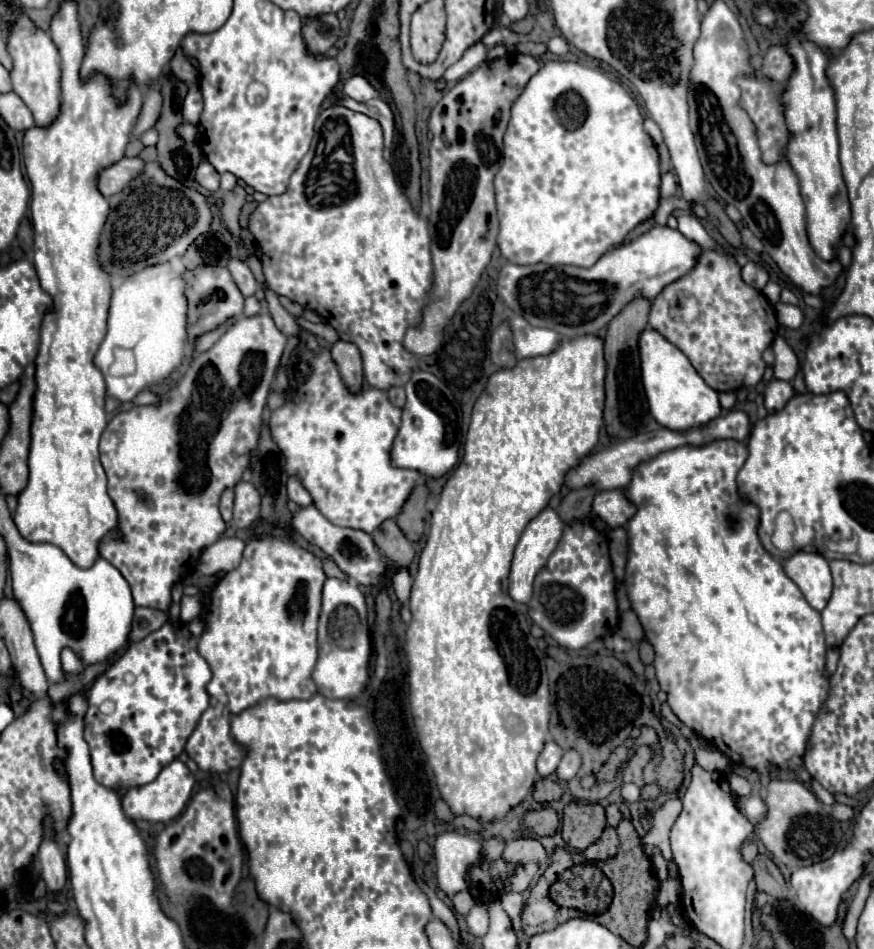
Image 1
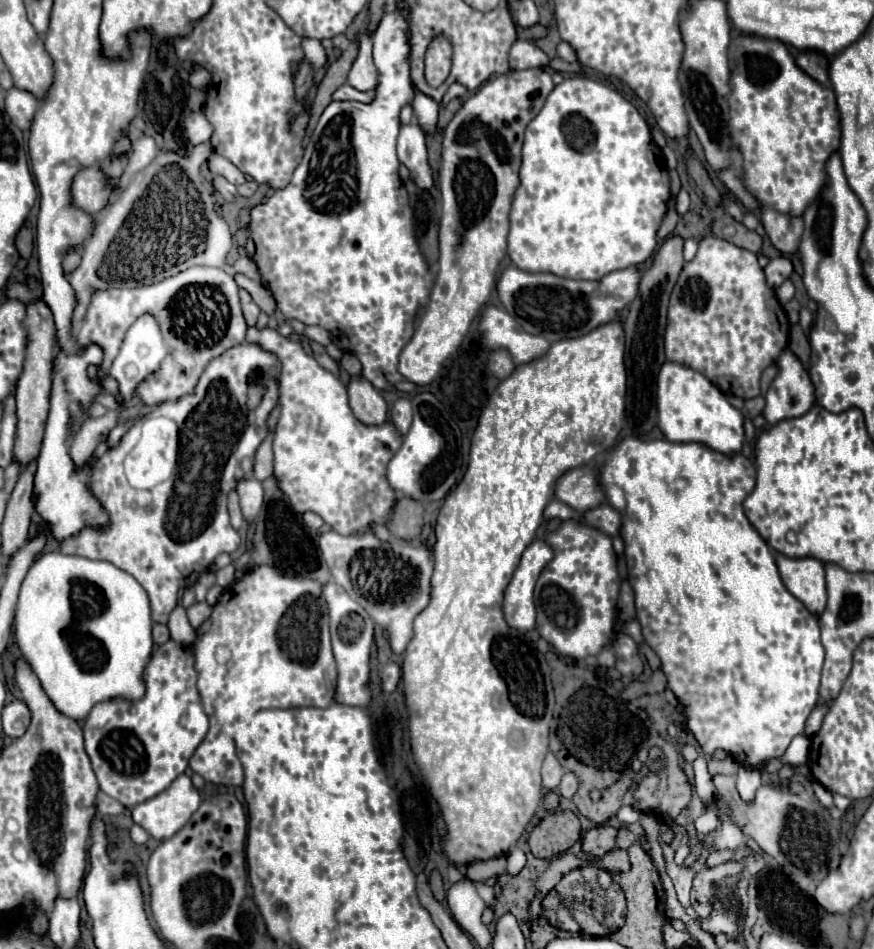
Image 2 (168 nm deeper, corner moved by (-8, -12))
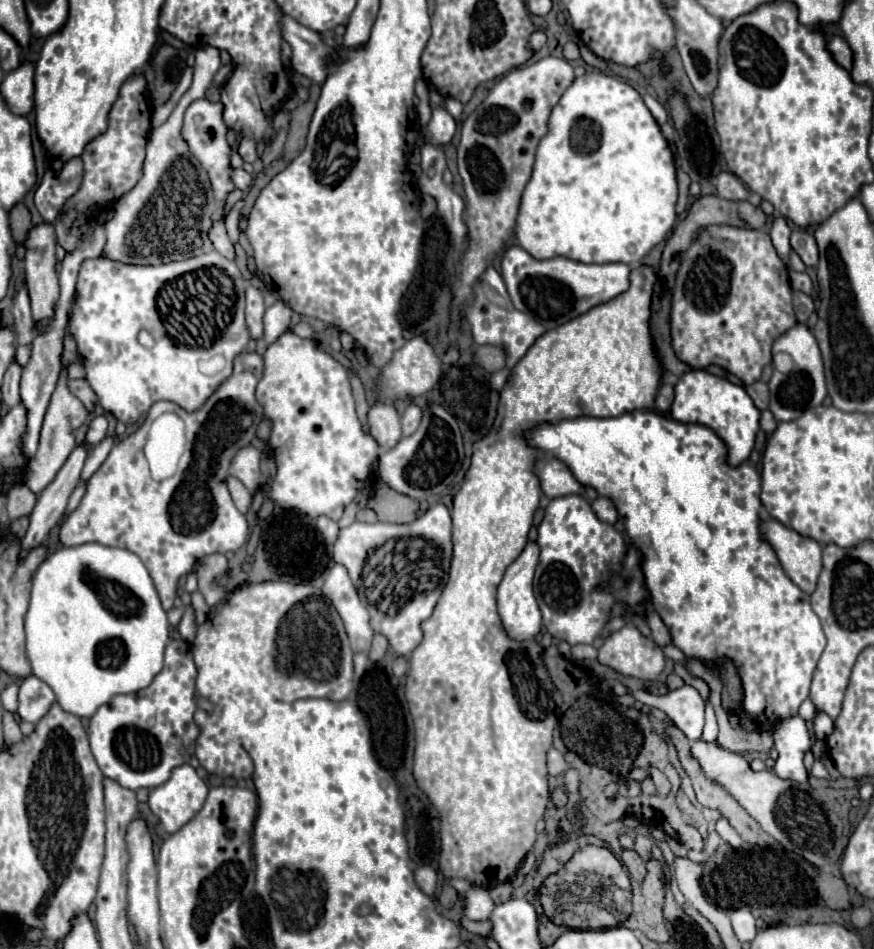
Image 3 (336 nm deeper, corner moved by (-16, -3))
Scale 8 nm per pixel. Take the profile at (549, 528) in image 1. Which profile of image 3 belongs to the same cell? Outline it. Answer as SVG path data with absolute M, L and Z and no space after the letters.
M528 542L526 548L522 550L522 554L508 566L502 582L498 584L496 602L498 602L500 622L506 630L506 634L518 642L532 640L542 628L542 614L540 614L540 608L538 608L534 592L532 592L532 576L534 576L536 564L538 564L538 554L540 554L540 548L536 548L536 542Z

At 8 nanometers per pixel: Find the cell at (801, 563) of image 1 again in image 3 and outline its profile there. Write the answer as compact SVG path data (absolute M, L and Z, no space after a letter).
M774 518L760 522L760 534L776 552L786 576L800 590L812 594L820 574L822 546Z

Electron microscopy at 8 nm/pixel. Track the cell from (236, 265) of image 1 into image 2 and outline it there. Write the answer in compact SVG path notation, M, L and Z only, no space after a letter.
M240 289L240 301L242 301L242 311L244 311L244 317L246 317L246 323L250 327L256 325L256 319L260 315L260 307L252 301L252 297L246 289Z

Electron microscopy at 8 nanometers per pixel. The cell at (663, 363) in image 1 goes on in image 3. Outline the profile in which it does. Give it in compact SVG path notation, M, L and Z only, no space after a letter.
M704 370L686 372L676 388L674 388L674 402L670 408L670 414L678 422L694 422L708 426L716 432L716 436L726 444L728 448L728 464L740 466L750 458L750 452L756 442L756 432L760 430L760 410L754 406L752 398L746 394L746 390L738 384L732 384L726 378L718 378L714 374L708 374Z

